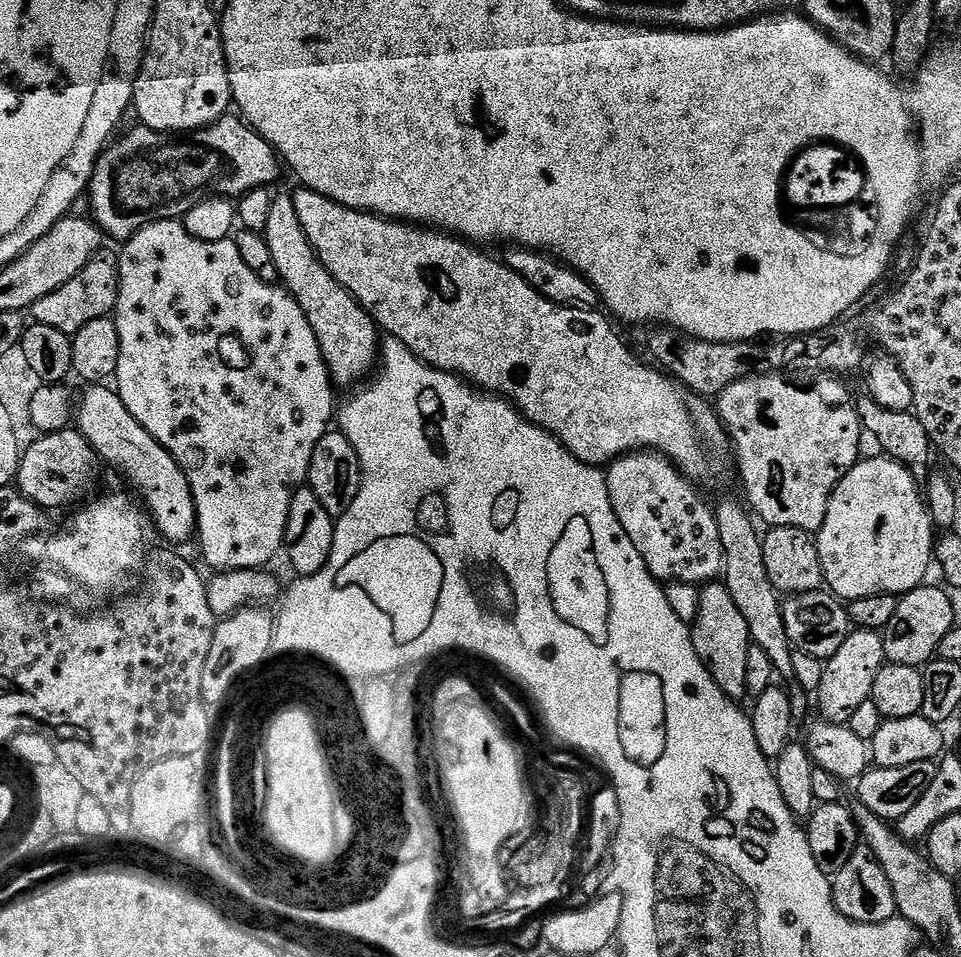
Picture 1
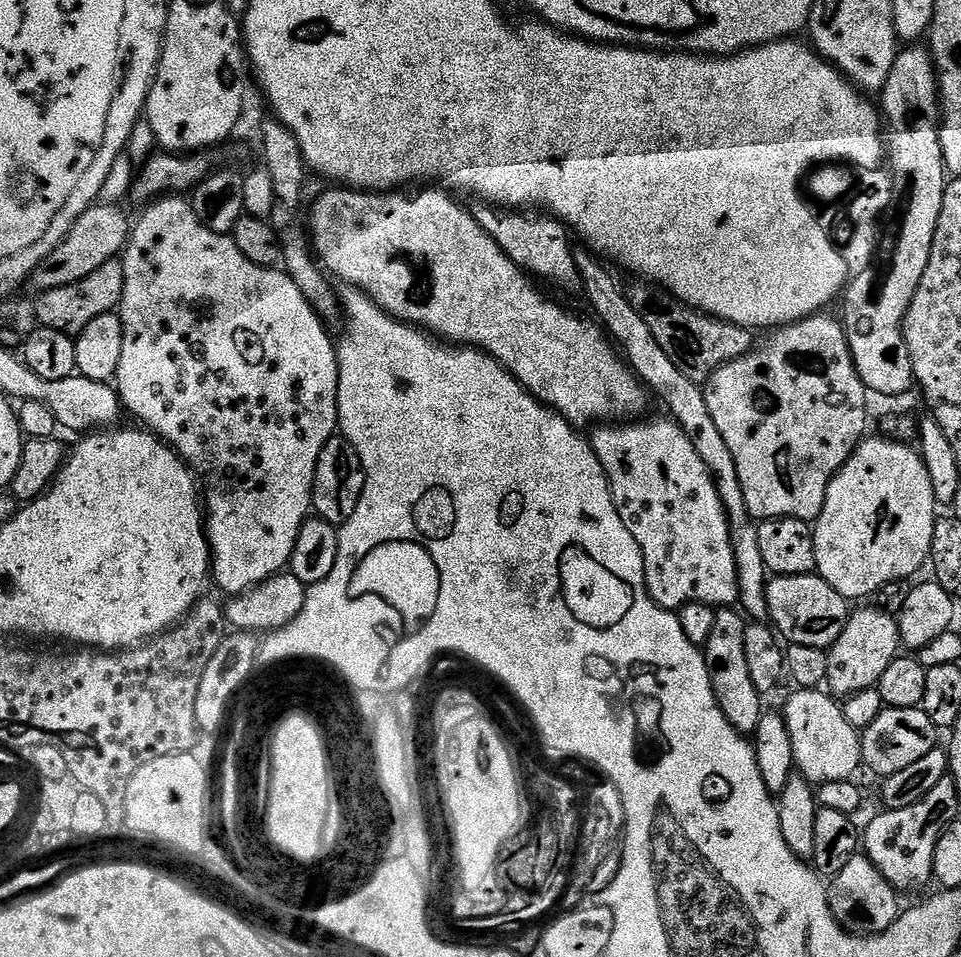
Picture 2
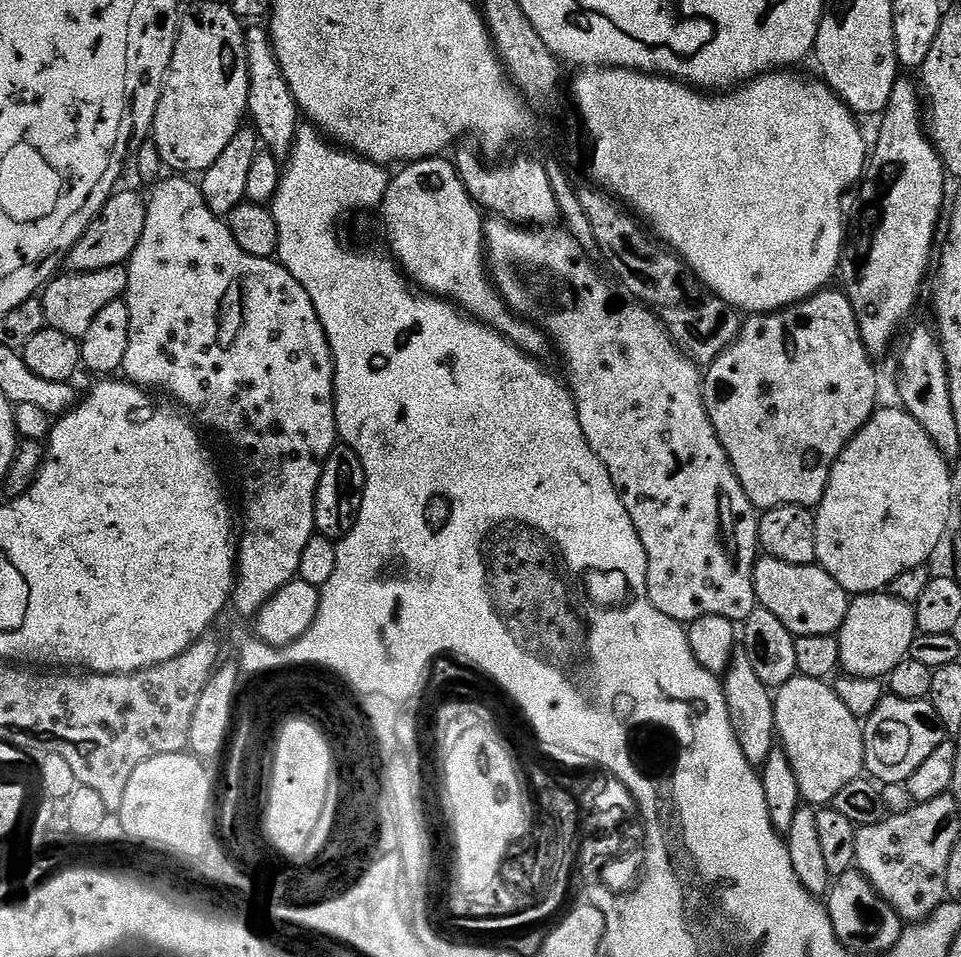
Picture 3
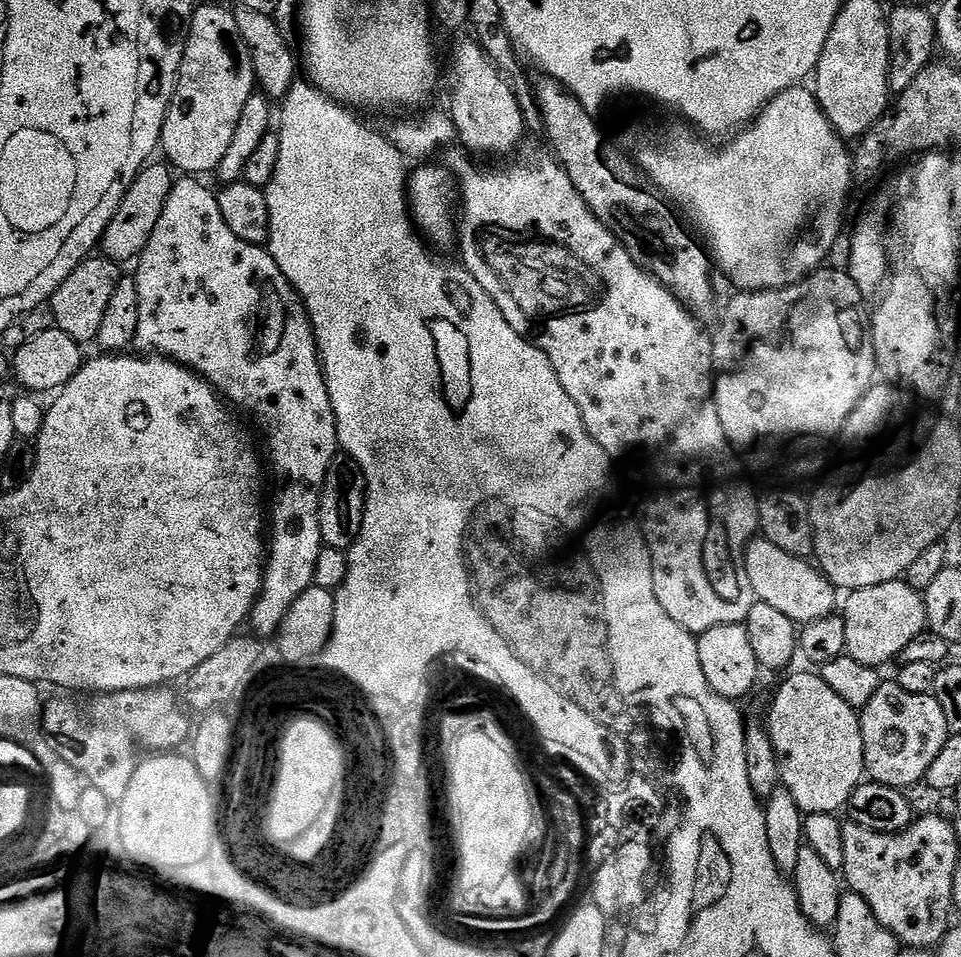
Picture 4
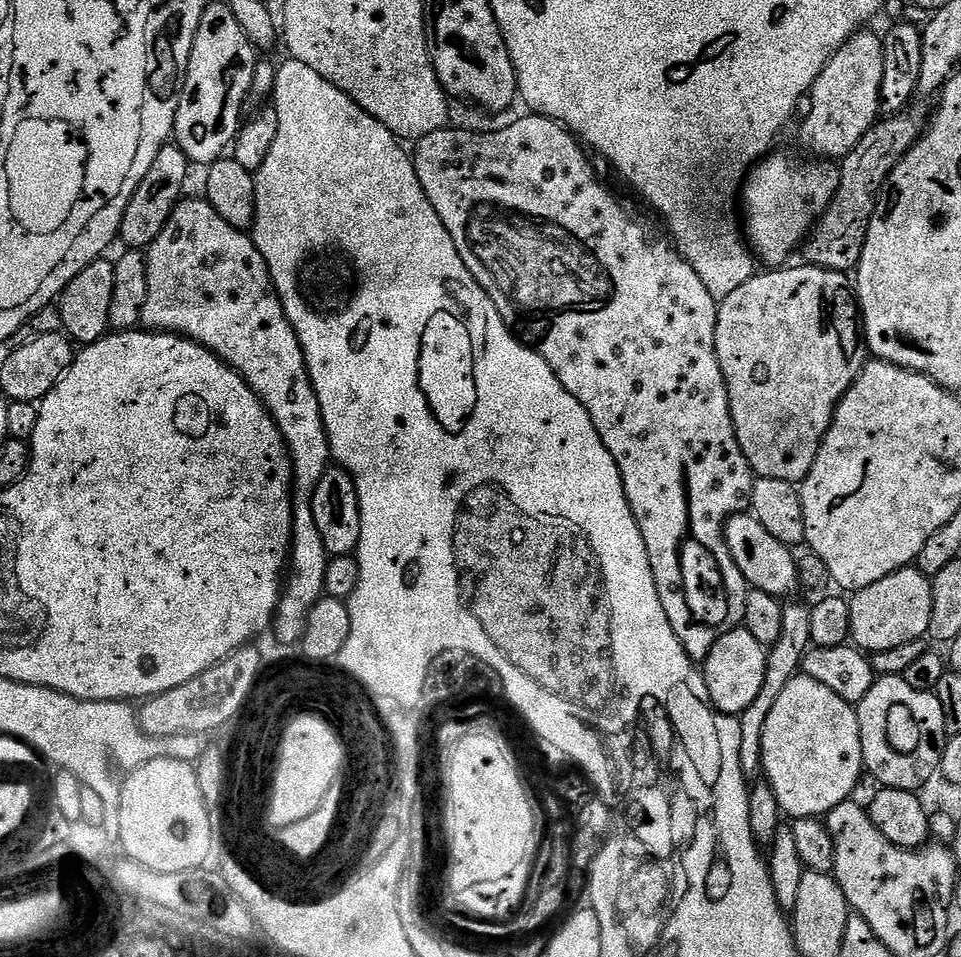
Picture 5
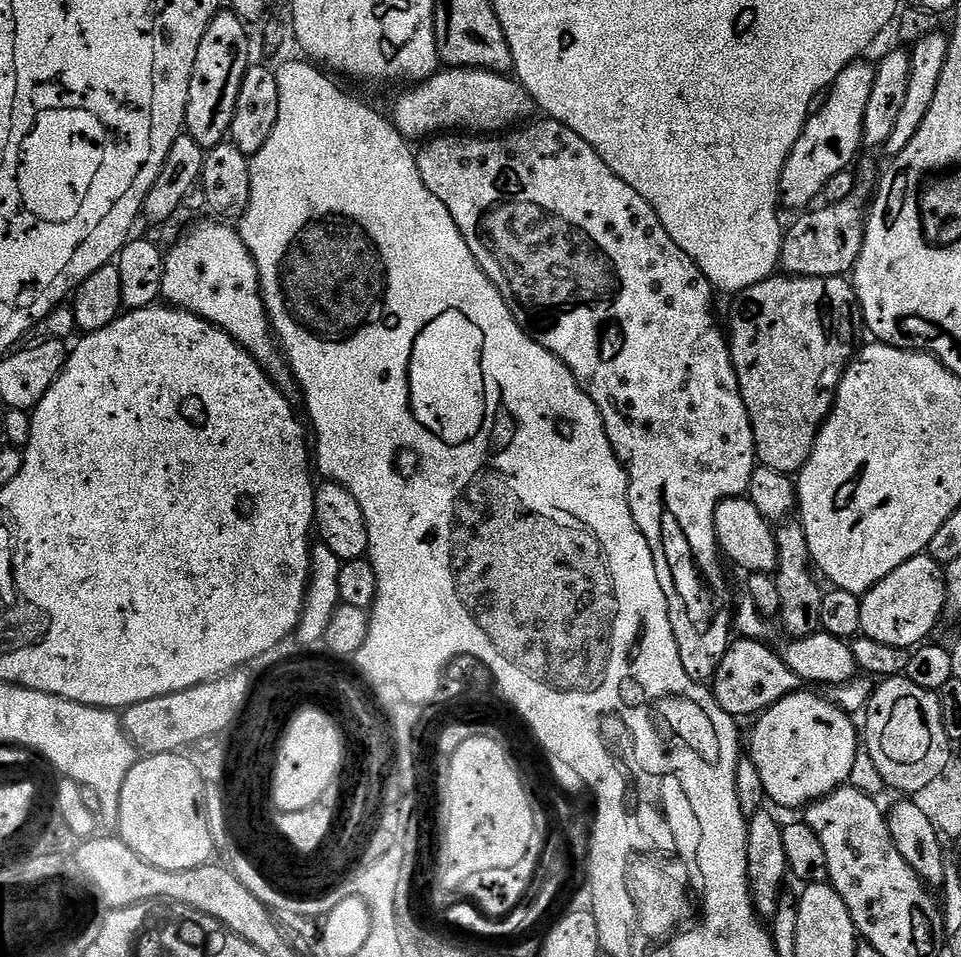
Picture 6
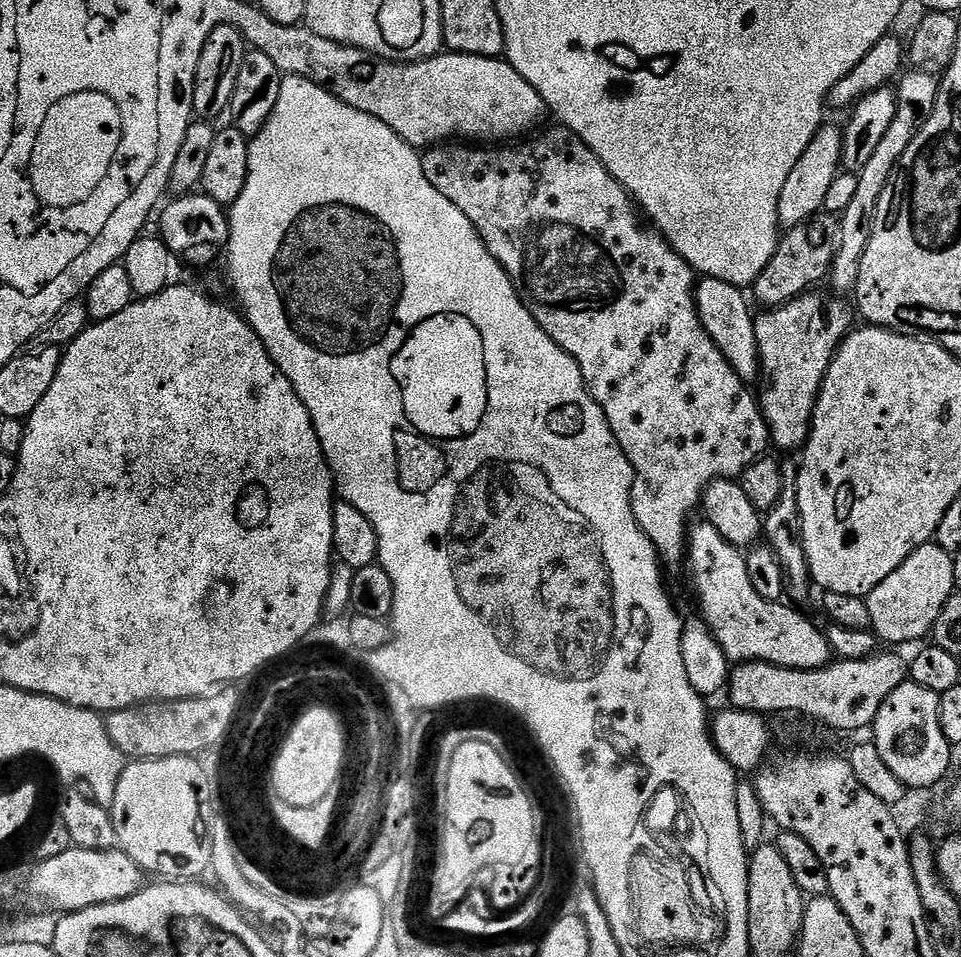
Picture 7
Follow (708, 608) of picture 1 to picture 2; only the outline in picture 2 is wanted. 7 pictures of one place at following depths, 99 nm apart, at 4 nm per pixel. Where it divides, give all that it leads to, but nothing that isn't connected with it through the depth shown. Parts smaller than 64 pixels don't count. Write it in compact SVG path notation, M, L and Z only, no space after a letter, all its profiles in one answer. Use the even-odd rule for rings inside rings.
M727 607L717 611L714 618L714 630L708 641L702 646L702 651L710 674L710 686L714 690L714 698L718 702L722 714L726 714L726 718L730 722L730 726L734 726L734 730L738 730L741 736L748 738L758 730L758 722L765 714L766 705L760 701L763 700L762 694L758 690L758 686L754 686L754 682L750 678L750 666L746 663L746 630L748 624L739 611L736 611L737 613L732 611L736 610Z

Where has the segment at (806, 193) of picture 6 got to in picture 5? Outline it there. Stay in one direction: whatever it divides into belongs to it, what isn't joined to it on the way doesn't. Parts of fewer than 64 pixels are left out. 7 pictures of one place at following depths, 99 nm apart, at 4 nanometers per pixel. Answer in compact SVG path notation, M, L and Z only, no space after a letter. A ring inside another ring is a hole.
M861 30L855 32L849 40L844 43L840 49L835 52L830 58L830 62L826 62L826 66L822 70L822 74L818 74L818 78L814 82L812 91L810 93L813 100L813 109L809 116L802 120L800 125L800 140L812 152L817 152L817 157L820 158L843 158L846 154L850 154L850 150L854 150L854 146L858 146L858 142L864 137L868 131L878 123L878 117L881 115L882 109L880 106L880 91L882 90L882 74L884 73L884 42L879 35L875 36L874 33L868 32L872 30Z

